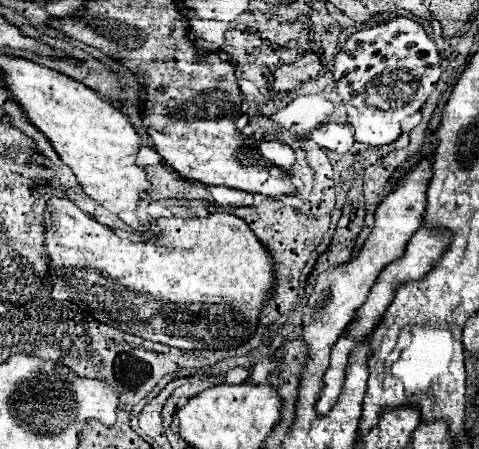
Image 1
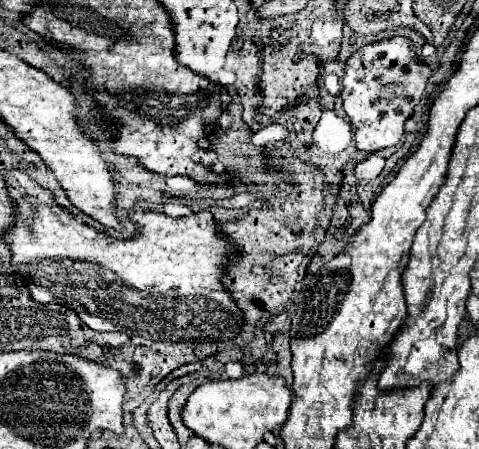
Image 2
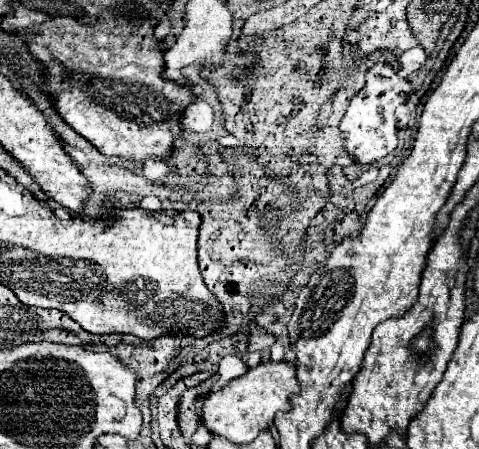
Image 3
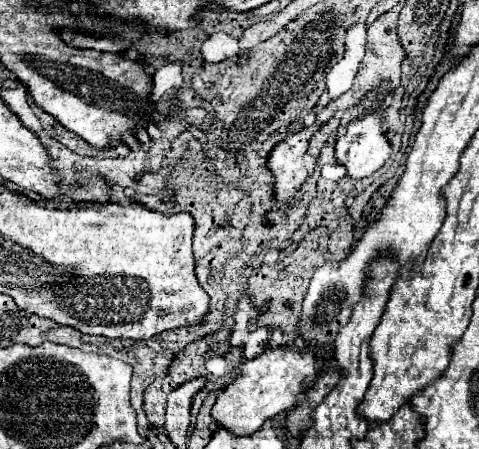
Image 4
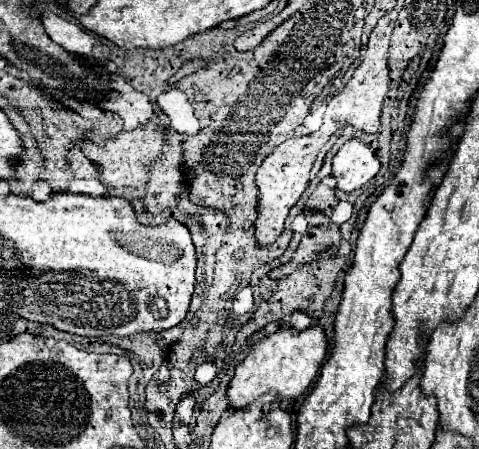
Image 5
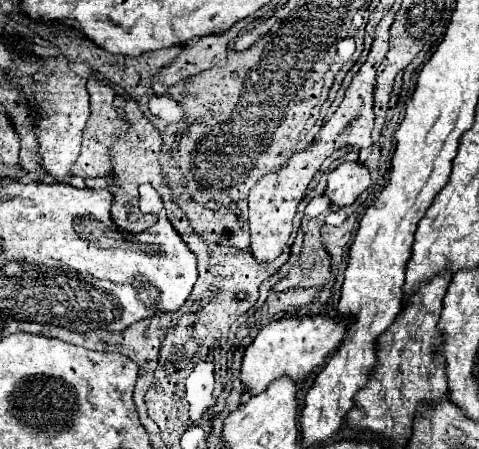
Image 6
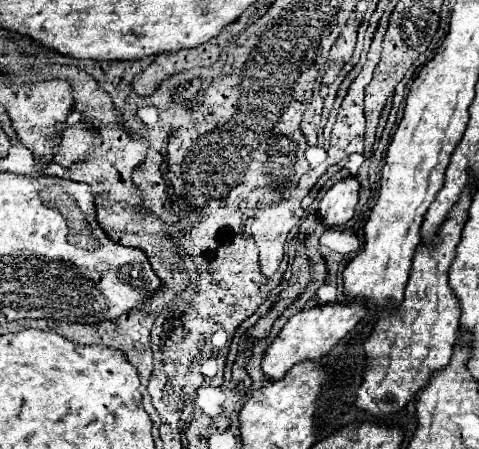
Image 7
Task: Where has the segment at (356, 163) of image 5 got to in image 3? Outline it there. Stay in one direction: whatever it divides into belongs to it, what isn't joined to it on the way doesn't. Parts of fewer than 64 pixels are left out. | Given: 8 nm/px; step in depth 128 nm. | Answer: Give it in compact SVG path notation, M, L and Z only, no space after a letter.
M376 64L366 74L366 86L352 98L342 122L340 132L344 138L344 150L358 162L358 164L374 164L394 152L398 144L398 120L396 108L406 102L412 86L410 82L402 80L390 64Z

